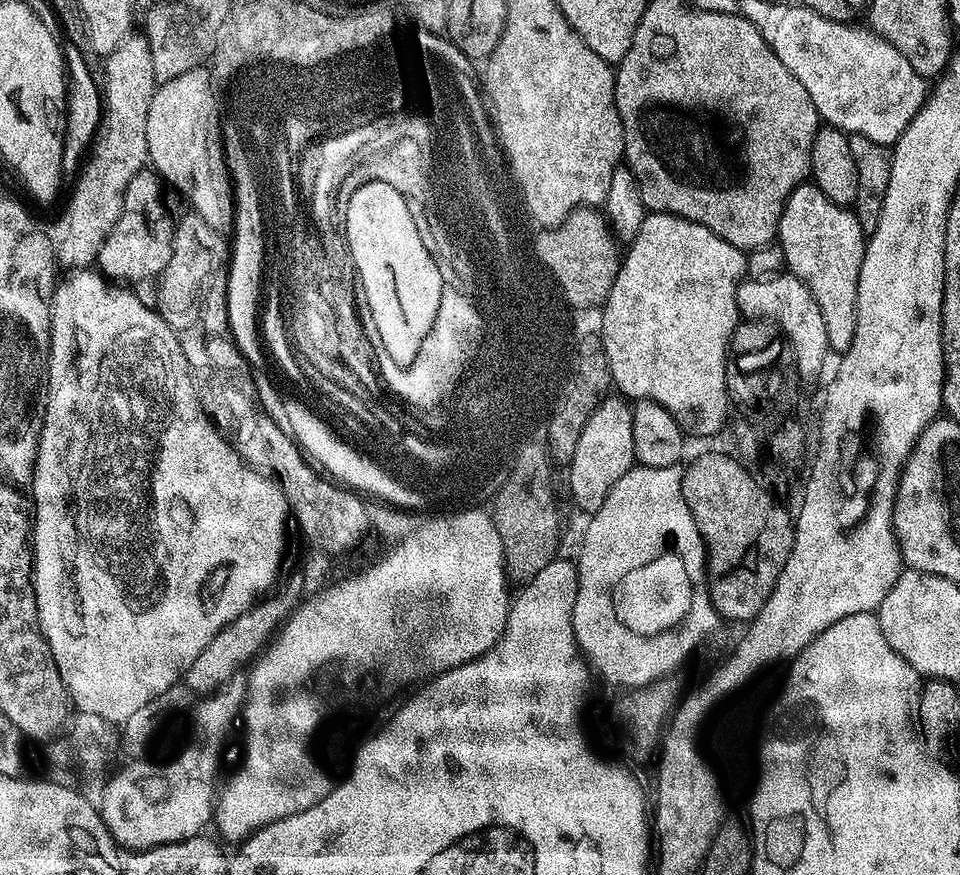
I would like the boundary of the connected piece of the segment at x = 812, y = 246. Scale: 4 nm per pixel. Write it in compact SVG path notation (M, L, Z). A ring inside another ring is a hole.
M811 182L800 184L790 194L784 204L778 242L782 246L784 263L787 271L797 276L814 294L814 302L818 302L818 310L822 310L822 322L826 322L826 342L833 353L843 354L850 350L854 342L854 330L858 326L858 274L862 270L862 258L866 233L858 222L855 211L843 204L830 202L822 190L818 190Z

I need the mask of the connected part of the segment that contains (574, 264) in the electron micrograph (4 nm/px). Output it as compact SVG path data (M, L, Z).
M585 206L577 208L570 213L561 224L552 228L552 236L544 236L539 239L539 254L544 257L552 269L560 276L564 299L573 309L600 308L610 294L610 286L614 286L614 278L620 269L621 253L616 253L618 242L612 230L608 227L608 221L595 207Z

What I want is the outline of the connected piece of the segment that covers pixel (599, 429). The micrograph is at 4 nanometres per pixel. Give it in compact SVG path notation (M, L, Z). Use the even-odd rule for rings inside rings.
M612 394L601 400L599 406L590 414L578 446L568 464L568 492L572 500L585 514L598 511L606 502L606 494L614 490L614 482L622 478L637 463L634 450L634 418L632 404L619 395Z

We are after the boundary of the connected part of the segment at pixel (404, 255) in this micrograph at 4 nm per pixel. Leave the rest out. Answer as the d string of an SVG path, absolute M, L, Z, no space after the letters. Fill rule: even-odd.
M368 181L354 190L346 210L345 237L352 263L356 265L357 277L360 277L366 290L366 302L378 328L383 355L394 358L394 362L401 366L407 366L414 362L426 334L430 334L434 326L445 282L442 274L438 274L438 266L434 266L434 258L430 258L426 246L422 246L422 238L418 238L418 226L414 226L414 218L410 218L402 194L398 194L394 186L380 181Z

